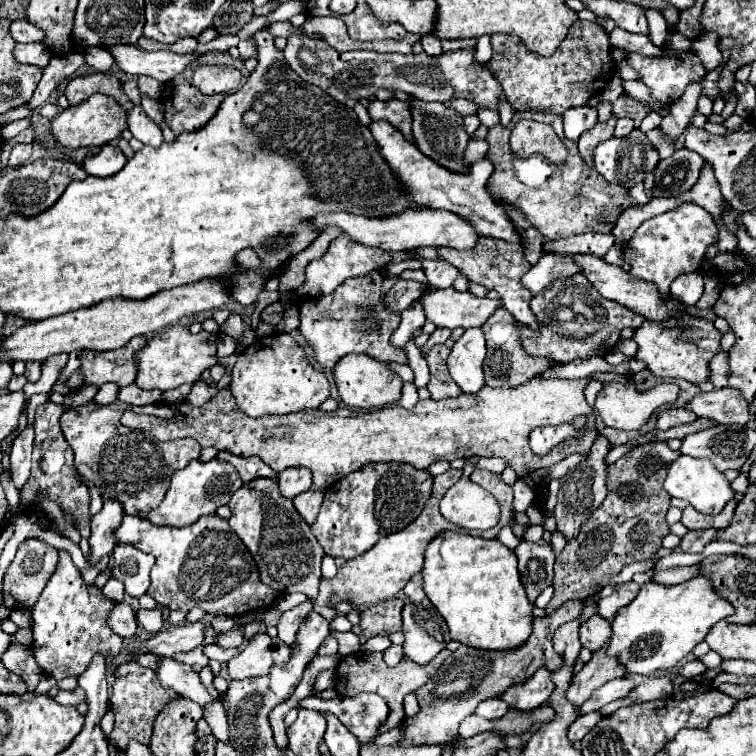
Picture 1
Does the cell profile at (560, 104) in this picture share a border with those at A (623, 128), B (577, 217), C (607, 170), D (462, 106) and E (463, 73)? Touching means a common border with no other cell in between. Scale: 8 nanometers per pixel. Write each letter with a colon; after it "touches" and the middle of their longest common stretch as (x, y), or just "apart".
A: apart
B: touches (553, 113)
C: apart
D: apart
E: touches (495, 78)

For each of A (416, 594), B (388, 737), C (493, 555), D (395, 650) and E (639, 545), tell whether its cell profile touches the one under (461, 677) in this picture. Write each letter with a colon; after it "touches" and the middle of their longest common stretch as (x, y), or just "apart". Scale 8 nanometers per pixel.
A: apart
B: touches (401, 735)
C: touches (502, 649)
D: apart
E: touches (561, 604)

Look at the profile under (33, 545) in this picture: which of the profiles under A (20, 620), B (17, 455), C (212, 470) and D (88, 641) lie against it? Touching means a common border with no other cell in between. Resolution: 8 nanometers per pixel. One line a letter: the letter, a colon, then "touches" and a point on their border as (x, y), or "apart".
A: touches (21, 609)
B: apart
C: apart
D: touches (47, 581)

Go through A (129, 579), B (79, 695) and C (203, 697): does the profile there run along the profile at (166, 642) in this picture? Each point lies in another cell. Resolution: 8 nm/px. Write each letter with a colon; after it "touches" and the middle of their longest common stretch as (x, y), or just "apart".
A: apart
B: apart
C: touches (165, 656)

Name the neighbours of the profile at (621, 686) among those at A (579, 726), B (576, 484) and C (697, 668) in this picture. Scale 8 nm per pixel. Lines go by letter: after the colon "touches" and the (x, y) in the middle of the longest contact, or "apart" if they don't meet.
A: touches (589, 711)
B: apart
C: apart

